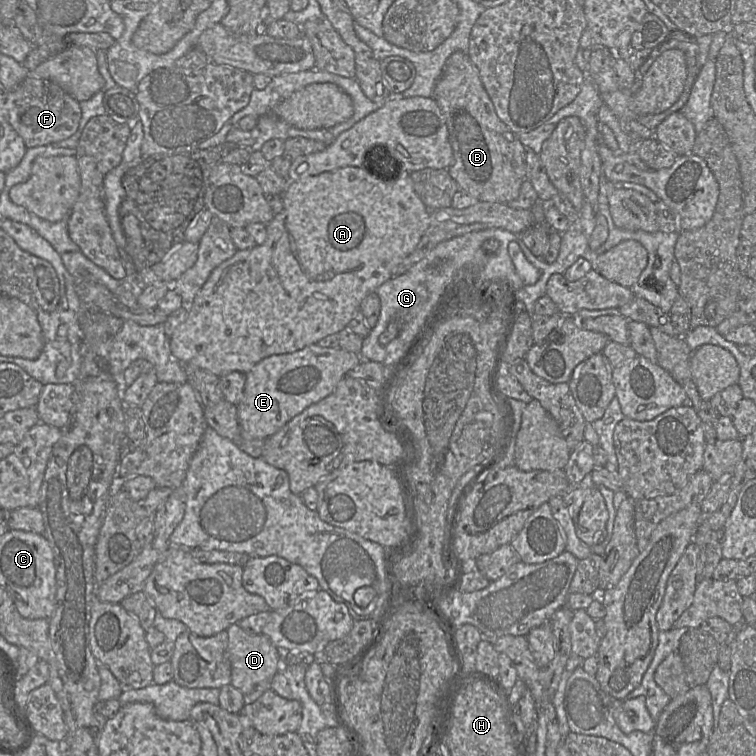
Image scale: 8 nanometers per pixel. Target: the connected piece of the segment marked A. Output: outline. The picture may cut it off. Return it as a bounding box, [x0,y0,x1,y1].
[168,156,431,377]

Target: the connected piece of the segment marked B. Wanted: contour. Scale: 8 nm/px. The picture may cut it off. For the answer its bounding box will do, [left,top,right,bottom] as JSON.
[432,51,526,204]

